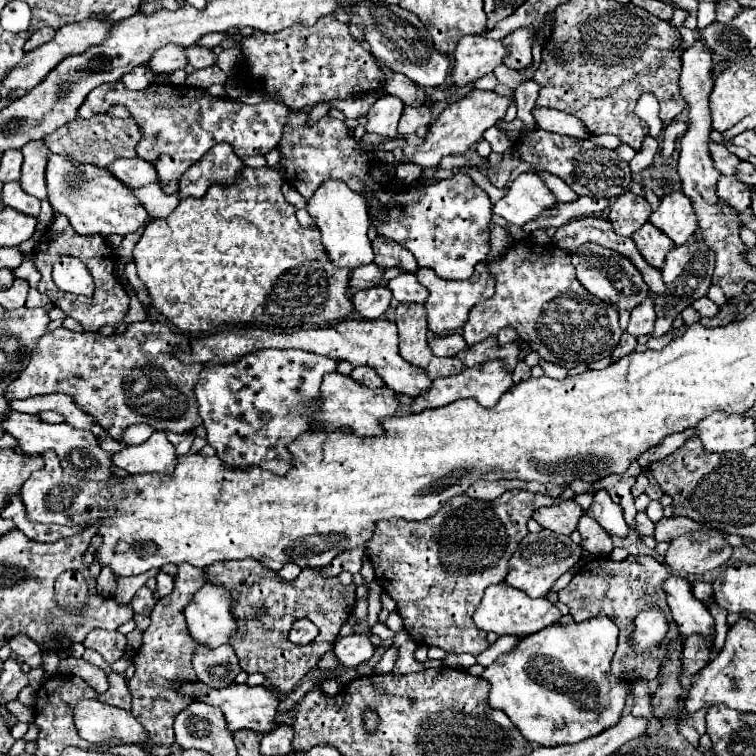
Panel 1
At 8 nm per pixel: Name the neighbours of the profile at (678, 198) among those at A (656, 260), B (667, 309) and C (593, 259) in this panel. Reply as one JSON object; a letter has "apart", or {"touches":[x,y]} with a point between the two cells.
{"A":{"touches":[663,232]},"B":{"touches":[682,244]},"C":"apart"}

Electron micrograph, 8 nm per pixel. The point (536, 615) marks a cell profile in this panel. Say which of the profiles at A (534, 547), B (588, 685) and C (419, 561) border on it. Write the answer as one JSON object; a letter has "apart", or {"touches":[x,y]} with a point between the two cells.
{"A":{"touches":[523,591]},"B":{"touches":[540,630]},"C":{"touches":[479,603]}}

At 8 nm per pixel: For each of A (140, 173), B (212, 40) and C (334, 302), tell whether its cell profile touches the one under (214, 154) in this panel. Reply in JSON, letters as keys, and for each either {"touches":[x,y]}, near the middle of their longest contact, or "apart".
{"A":"apart","B":"apart","C":{"touches":[212,184]}}

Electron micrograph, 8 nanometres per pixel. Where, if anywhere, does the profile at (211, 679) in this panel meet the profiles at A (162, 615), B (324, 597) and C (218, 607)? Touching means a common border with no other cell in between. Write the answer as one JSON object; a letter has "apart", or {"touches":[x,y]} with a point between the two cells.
{"A":{"touches":[191,664]},"B":{"touches":[236,655]},"C":{"touches":[212,648]}}

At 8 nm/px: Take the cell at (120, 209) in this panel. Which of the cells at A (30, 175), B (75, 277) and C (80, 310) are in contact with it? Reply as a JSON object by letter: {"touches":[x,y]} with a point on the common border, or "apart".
{"A":{"touches":[44,176]},"B":"apart","C":{"touches":[77,231]}}

